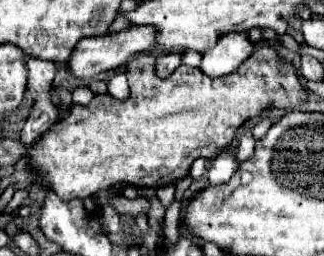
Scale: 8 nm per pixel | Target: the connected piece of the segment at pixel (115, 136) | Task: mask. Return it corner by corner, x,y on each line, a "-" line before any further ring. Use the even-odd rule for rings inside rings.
257,48
245,64
221,78
209,78
199,68
181,64
169,78
161,80
155,74
155,56
143,54
127,64
127,78
131,96
125,102
111,98
109,94
99,94
91,100
91,106
73,106
69,114
59,120
51,130
47,130
25,154
27,166
37,174
37,182
61,196
61,200
87,198
97,190
105,190
117,184
133,184
145,188
161,188
181,180
193,160
213,158
233,140
235,130
249,118
259,116
265,106
275,104
279,108
299,106
307,100
307,90
299,84
295,68
275,54
269,56
267,50

